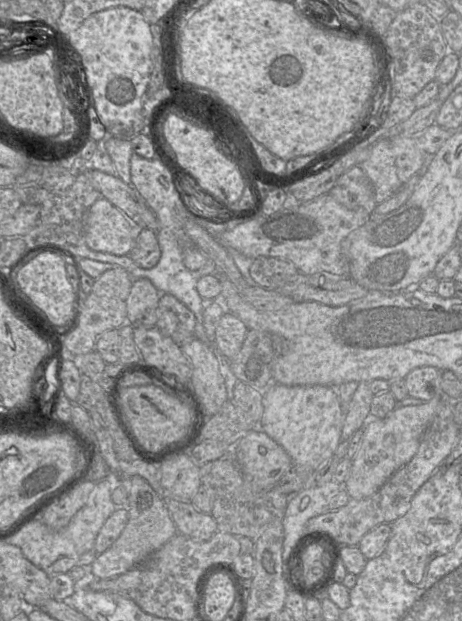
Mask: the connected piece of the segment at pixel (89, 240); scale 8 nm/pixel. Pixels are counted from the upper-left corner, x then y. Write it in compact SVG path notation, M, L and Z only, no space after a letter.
M101 197L85 213L84 243L93 251L128 255L142 228Z

